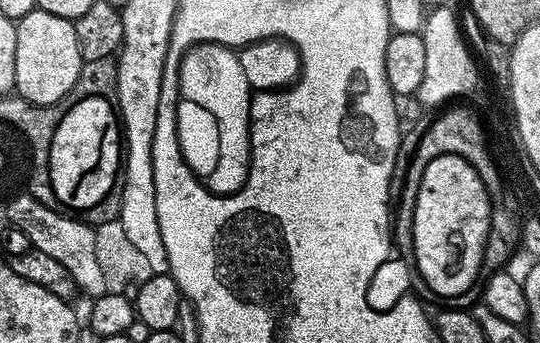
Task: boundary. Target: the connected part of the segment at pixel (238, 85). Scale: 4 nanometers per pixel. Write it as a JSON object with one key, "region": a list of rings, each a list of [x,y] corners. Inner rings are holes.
{"region":[[[198,43],[186,51],[179,80],[181,97],[195,102],[209,110],[216,120],[219,133],[218,164],[214,172],[206,178],[207,189],[211,193],[237,194],[247,182],[250,171],[250,100],[252,89],[242,69],[239,55],[227,46],[214,43]]]}

